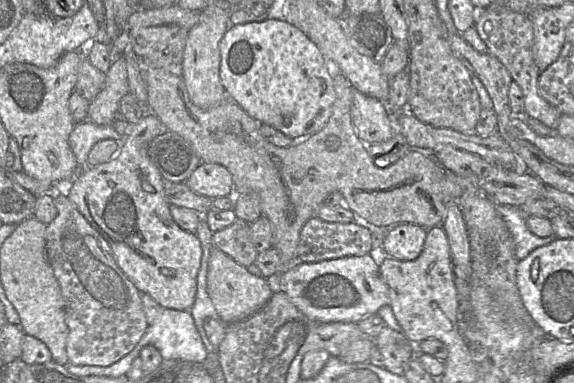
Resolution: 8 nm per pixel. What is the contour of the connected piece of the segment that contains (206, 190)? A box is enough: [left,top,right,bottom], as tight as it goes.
[185,163,234,199]

